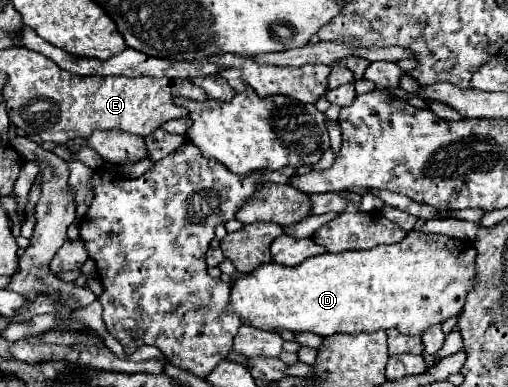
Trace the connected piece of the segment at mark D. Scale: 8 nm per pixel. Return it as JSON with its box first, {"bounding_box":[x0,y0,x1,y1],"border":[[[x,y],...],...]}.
{"bounding_box":[227,231,477,337],"border":[[[409,231],[403,241],[393,243],[393,245],[379,245],[379,247],[363,249],[363,251],[323,253],[323,255],[309,257],[309,259],[305,259],[303,263],[299,263],[295,267],[285,267],[285,265],[279,265],[279,263],[265,263],[259,269],[255,269],[253,273],[241,275],[233,283],[233,287],[231,287],[231,303],[229,303],[227,309],[239,313],[243,317],[245,325],[251,325],[251,327],[257,327],[257,329],[267,329],[267,331],[275,331],[277,327],[283,327],[283,329],[289,329],[293,333],[313,331],[313,333],[317,333],[321,337],[327,337],[327,335],[335,335],[335,333],[373,333],[373,331],[379,331],[379,329],[387,331],[391,327],[397,327],[405,335],[423,335],[425,329],[429,329],[431,325],[439,325],[439,323],[443,323],[443,321],[447,321],[451,317],[457,317],[463,311],[465,297],[473,289],[471,287],[473,285],[473,277],[477,275],[477,271],[475,271],[475,257],[477,257],[477,251],[475,251],[471,241],[451,239],[451,237],[445,237],[445,235],[425,235],[421,231]]]}

